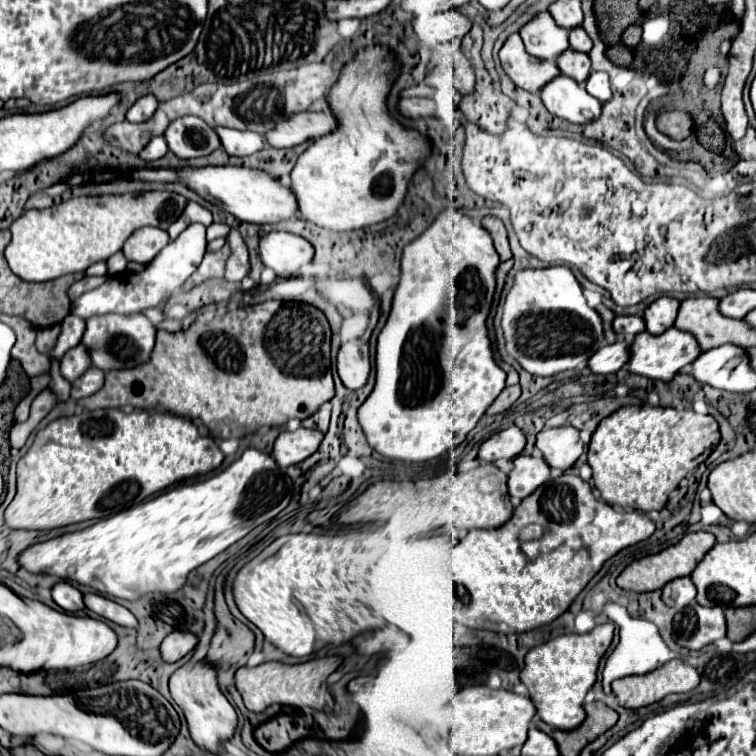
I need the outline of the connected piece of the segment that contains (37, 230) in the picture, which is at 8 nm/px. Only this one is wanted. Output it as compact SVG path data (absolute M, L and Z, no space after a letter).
M144 192L138 196L84 196L46 210L28 210L10 226L12 242L6 248L10 270L28 282L46 282L64 274L84 272L100 260L120 252L128 236L144 226L168 230L186 208L186 198L174 192Z

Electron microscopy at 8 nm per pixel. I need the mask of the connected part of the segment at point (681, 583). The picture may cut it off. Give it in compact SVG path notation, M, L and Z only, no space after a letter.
M690 576L676 578L662 588L662 600L672 608L684 608L696 598L696 586Z

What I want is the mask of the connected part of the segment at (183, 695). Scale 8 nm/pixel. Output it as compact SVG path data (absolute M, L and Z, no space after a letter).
M198 662L192 670L176 670L170 676L170 694L174 702L184 710L194 742L198 742L198 746L204 746L204 750L218 750L220 744L234 734L236 710L220 692L216 682L216 670L212 666Z

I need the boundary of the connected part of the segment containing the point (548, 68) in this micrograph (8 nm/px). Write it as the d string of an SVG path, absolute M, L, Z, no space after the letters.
M512 34L506 40L500 50L500 62L510 80L526 92L540 92L548 82L560 76L556 62L542 62L526 52L520 34Z

